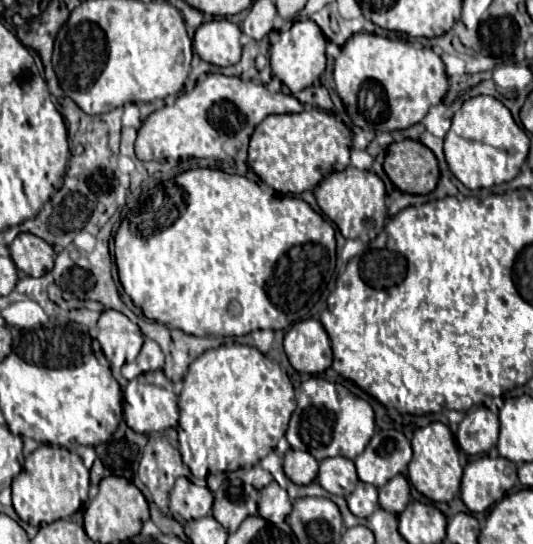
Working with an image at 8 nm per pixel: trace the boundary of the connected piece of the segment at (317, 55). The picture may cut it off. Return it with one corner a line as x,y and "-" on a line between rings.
300,19
294,21
292,27
288,29
288,35
278,35
272,33
272,45
270,45
270,67
274,77
278,77
292,93
298,93
310,85
314,85
318,81
318,77
322,75
322,71
326,69
326,37
324,33
318,29
318,25
310,19

